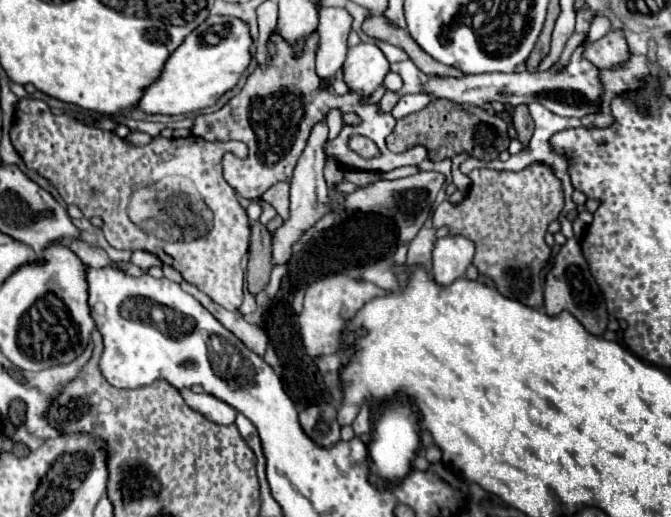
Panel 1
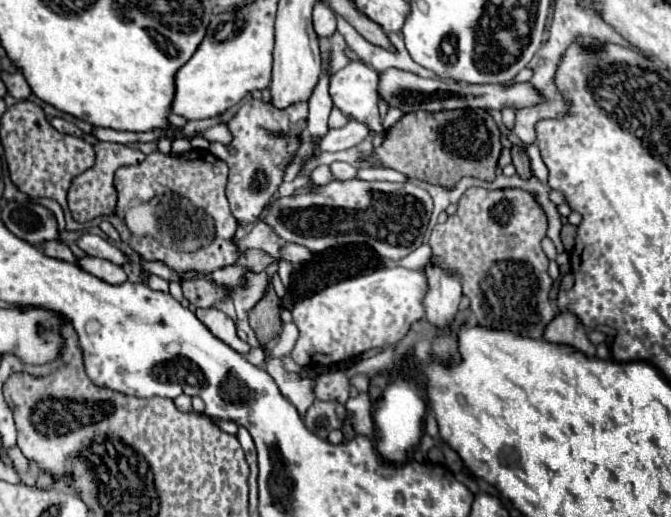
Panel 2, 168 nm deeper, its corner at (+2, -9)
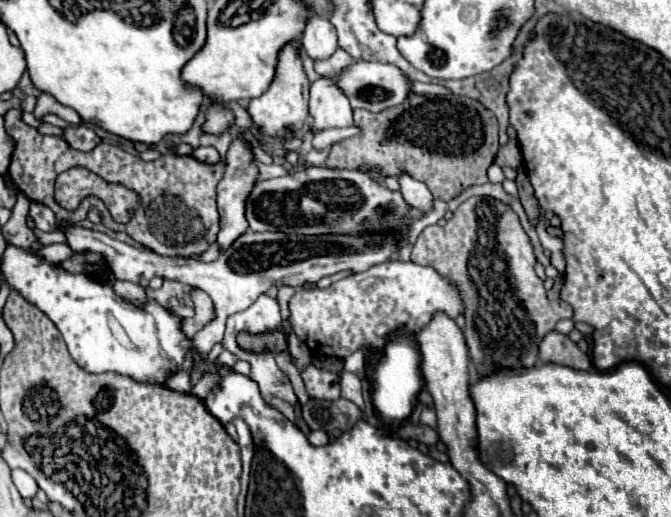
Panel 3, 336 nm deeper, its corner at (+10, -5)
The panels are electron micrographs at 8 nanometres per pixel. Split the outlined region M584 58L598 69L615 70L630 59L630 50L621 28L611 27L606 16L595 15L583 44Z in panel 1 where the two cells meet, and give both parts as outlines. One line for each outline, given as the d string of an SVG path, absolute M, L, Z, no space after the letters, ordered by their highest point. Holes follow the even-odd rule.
M595 15L590 25L590 31L587 33L585 42L594 42L606 35L611 29L611 23L608 17Z
M611 27L602 38L594 42L584 42L583 55L598 69L615 70L624 67L630 59L624 31Z

